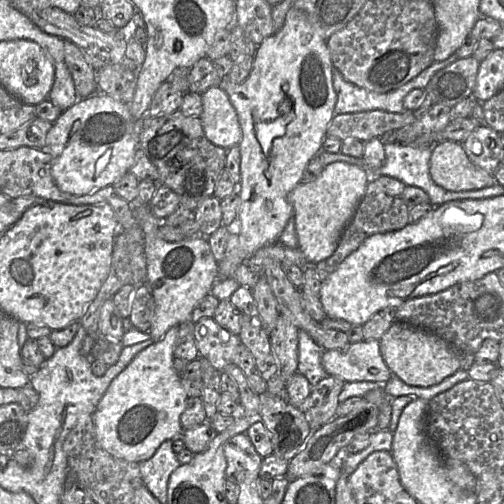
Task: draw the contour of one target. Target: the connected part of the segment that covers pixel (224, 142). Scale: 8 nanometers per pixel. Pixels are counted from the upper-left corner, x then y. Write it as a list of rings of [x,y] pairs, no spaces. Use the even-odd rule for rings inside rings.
[[[218,86],[211,87],[202,93],[202,105],[200,121],[208,140],[225,149],[238,146],[242,131],[228,94]]]

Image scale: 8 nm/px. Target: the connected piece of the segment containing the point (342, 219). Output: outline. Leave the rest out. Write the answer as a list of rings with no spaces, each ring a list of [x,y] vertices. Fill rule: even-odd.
[[[344,161],[334,162],[324,166],[316,179],[302,181],[288,194],[288,201],[293,207],[298,248],[309,263],[319,263],[334,253],[365,194],[370,178],[367,168]]]

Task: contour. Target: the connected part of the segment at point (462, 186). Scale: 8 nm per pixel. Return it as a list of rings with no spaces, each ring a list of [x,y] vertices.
[[[444,141],[432,148],[429,172],[432,180],[449,191],[474,190],[499,185],[494,174],[475,166],[462,144]]]

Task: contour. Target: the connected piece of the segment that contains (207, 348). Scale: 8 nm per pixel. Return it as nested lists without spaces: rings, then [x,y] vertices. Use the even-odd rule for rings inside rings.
[[[202,318],[194,324],[194,337],[200,357],[207,359],[219,372],[233,363],[240,340],[223,329],[213,318]]]

